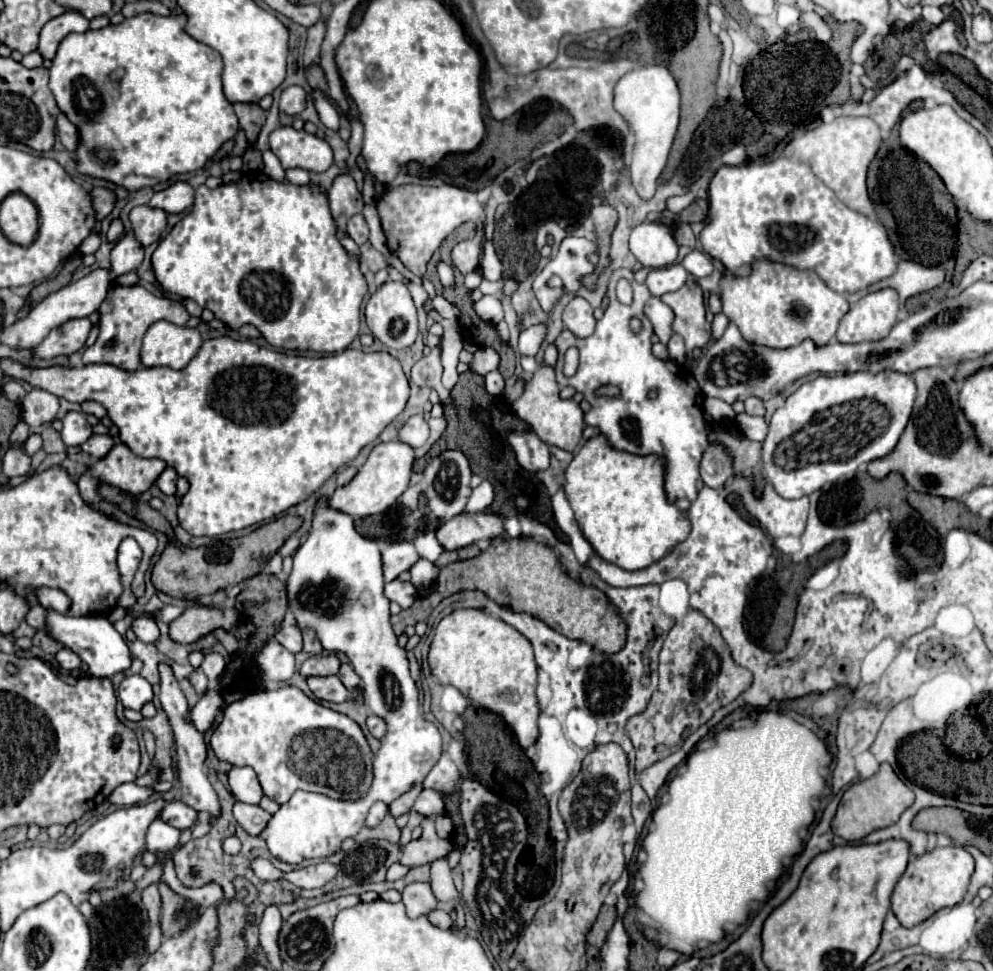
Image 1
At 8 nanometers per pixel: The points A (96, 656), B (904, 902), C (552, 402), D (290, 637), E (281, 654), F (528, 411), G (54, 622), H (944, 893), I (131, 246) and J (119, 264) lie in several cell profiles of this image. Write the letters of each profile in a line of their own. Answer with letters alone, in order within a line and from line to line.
A G
B H
C F
D
E
I J

